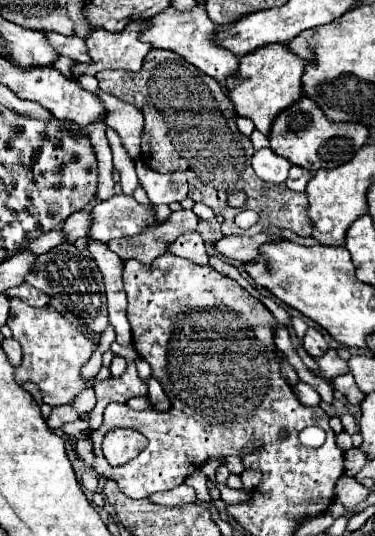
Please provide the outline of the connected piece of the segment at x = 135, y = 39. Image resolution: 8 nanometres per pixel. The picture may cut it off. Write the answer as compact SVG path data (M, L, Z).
M131 21L121 33L97 29L87 39L87 51L93 59L91 65L77 63L73 67L75 77L95 75L103 69L139 71L145 55L151 51L149 43L143 43L139 35L149 27L147 21Z

